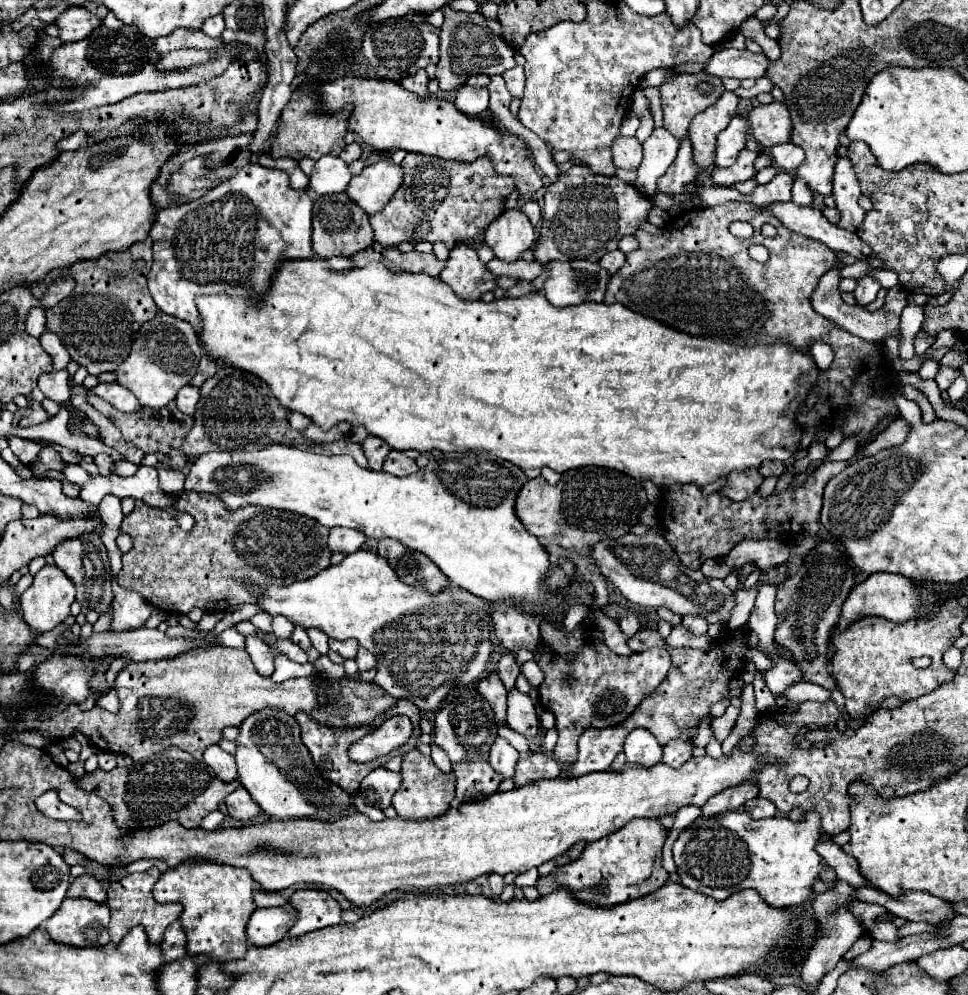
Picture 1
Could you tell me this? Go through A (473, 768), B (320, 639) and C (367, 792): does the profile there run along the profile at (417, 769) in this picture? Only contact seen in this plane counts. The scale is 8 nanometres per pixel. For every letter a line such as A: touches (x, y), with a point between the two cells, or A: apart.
A: touches (455, 785)
B: apart
C: touches (397, 789)

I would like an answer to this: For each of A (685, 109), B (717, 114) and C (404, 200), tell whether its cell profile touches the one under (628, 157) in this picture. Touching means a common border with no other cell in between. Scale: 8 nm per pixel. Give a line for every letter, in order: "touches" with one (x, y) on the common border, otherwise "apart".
A: apart
B: apart
C: apart

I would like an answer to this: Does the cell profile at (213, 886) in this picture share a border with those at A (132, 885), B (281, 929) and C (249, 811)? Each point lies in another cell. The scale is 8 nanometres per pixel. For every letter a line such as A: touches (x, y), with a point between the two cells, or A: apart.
A: touches (164, 902)
B: touches (246, 926)
C: apart

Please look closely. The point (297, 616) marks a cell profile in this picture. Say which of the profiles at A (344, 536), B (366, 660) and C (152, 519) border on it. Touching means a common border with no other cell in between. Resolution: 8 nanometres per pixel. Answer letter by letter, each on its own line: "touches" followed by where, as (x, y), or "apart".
A: touches (355, 551)
B: touches (372, 654)
C: touches (296, 580)

